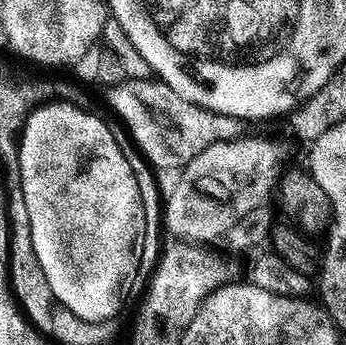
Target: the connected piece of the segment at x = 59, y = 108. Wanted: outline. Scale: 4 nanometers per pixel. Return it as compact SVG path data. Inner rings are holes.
M71 99L52 100L37 104L28 113L24 128L20 132L18 163L21 166L22 193L26 200L26 209L30 218L30 235L33 238L34 251L38 256L39 265L46 274L46 282L50 284L59 307L70 310L78 318L86 322L102 322L111 320L120 308L120 295L129 283L130 277L137 271L138 241L141 239L144 212L142 199L139 198L138 183L135 182L134 170L131 168L129 156L119 149L114 134L111 133L111 123L102 117L87 112L86 107L73 103Z

